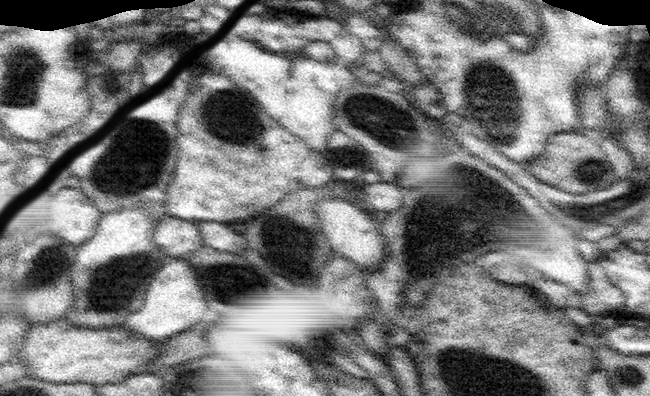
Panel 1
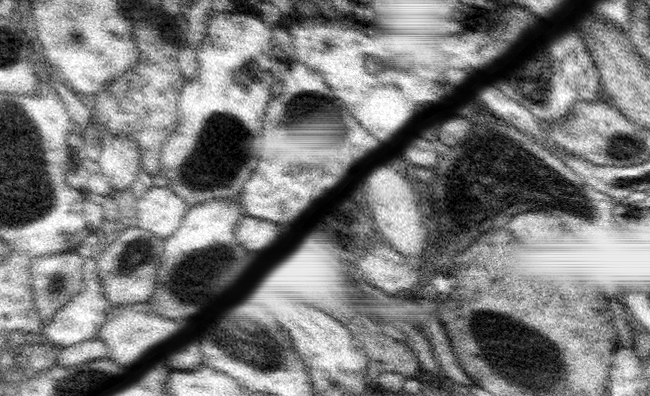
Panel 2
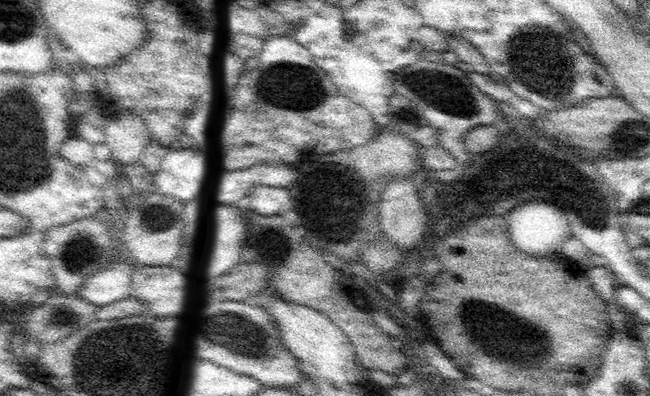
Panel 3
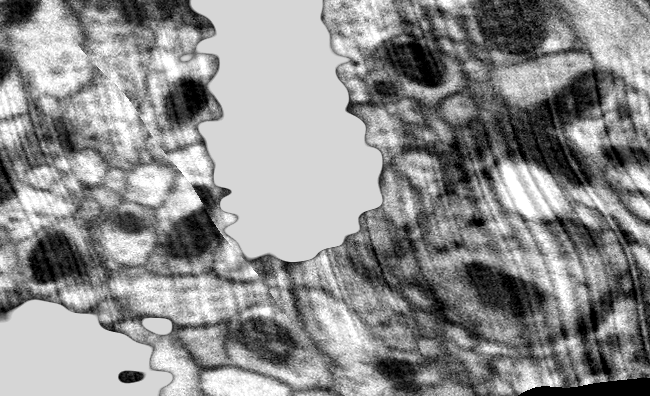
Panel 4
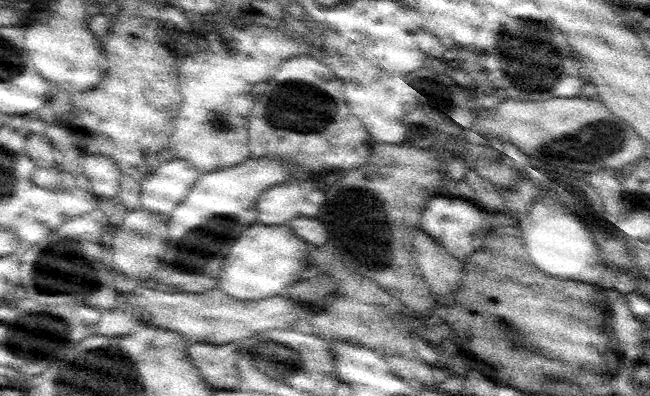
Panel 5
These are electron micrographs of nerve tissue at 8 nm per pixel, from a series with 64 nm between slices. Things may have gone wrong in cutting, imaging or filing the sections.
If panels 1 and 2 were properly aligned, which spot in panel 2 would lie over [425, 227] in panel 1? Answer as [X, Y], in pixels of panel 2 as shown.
[462, 195]

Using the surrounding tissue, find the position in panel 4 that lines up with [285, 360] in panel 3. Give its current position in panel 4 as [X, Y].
[313, 368]

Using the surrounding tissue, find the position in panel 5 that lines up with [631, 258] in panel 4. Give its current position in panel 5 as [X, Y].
[641, 319]

